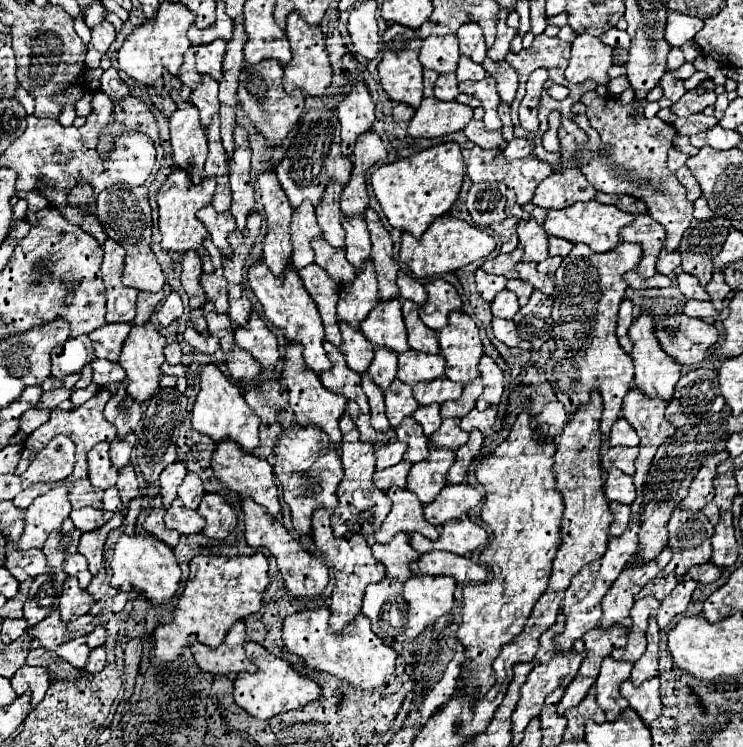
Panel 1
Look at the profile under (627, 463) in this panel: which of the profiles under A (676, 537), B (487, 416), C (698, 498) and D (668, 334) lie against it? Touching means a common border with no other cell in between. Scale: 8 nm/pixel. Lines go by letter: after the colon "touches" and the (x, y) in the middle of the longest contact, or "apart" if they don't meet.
A: apart
B: apart
C: apart
D: apart

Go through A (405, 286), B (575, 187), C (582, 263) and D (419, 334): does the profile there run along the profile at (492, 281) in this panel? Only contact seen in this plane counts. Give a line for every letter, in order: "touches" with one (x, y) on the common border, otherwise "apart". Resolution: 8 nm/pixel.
A: apart
B: apart
C: apart
D: apart

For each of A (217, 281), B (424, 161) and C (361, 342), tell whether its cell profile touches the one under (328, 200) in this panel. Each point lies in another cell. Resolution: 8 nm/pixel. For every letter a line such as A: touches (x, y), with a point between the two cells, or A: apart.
A: apart
B: apart
C: apart

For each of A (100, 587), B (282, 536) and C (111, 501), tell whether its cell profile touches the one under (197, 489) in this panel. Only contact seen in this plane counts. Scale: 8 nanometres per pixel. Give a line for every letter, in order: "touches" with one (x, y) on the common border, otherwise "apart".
A: apart
B: apart
C: apart

